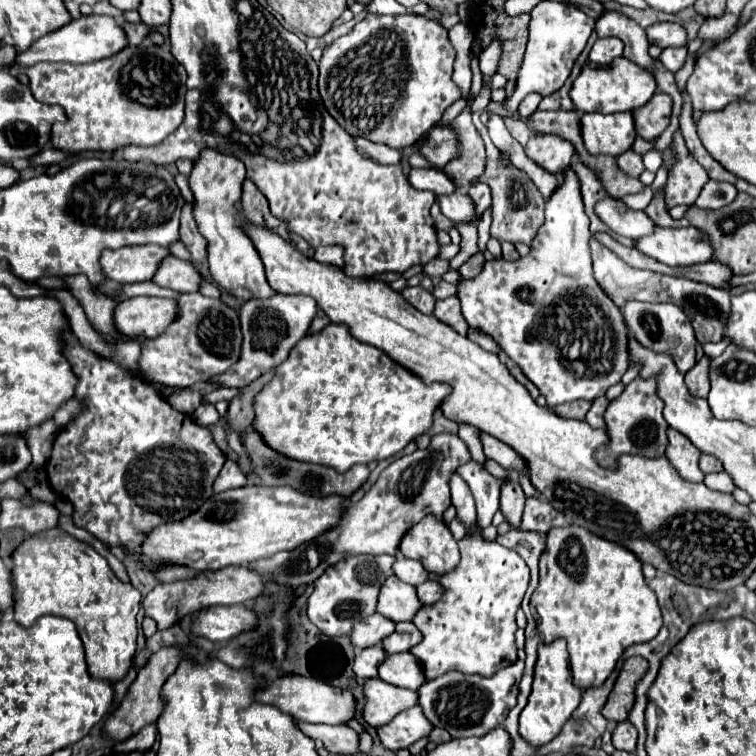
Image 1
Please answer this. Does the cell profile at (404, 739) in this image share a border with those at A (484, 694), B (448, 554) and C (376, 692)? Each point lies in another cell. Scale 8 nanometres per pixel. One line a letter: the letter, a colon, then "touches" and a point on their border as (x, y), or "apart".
A: touches (425, 715)
B: apart
C: touches (396, 715)

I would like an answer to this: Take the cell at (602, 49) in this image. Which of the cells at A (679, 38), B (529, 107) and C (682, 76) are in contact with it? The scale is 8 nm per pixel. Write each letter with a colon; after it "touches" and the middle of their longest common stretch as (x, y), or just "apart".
A: apart
B: apart
C: apart

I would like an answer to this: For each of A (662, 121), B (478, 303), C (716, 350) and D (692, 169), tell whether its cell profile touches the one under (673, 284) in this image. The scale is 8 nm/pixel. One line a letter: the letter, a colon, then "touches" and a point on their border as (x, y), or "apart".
A: apart
B: touches (596, 280)
C: touches (713, 342)
D: apart

